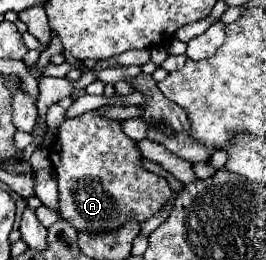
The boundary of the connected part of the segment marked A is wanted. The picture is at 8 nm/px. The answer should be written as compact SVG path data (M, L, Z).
M101 110L61 122L51 146L51 162L59 182L59 214L85 232L111 232L131 220L145 222L173 192L163 176L143 166L141 150L123 132L121 120L111 120Z

